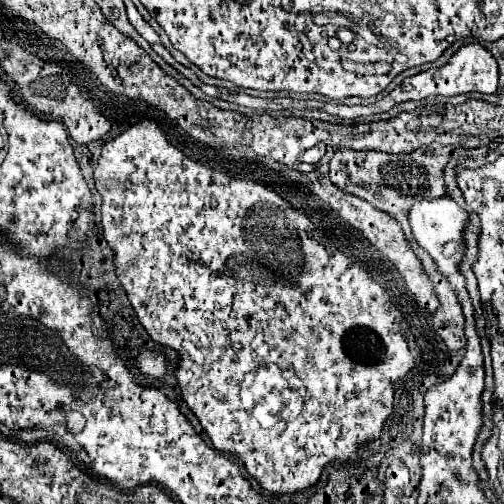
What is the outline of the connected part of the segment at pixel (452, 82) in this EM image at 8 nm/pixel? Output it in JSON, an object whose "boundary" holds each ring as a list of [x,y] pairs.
{"boundary":[[[469,43],[463,45],[451,59],[447,65],[439,67],[439,69],[427,69],[421,71],[413,77],[407,77],[401,85],[397,85],[391,91],[391,107],[401,103],[401,101],[409,101],[409,99],[425,99],[431,95],[459,95],[459,93],[467,93],[467,91],[479,91],[479,93],[495,93],[497,91],[497,81],[499,81],[499,69],[497,69],[497,61],[491,55],[489,49],[485,49],[479,43]]]}

